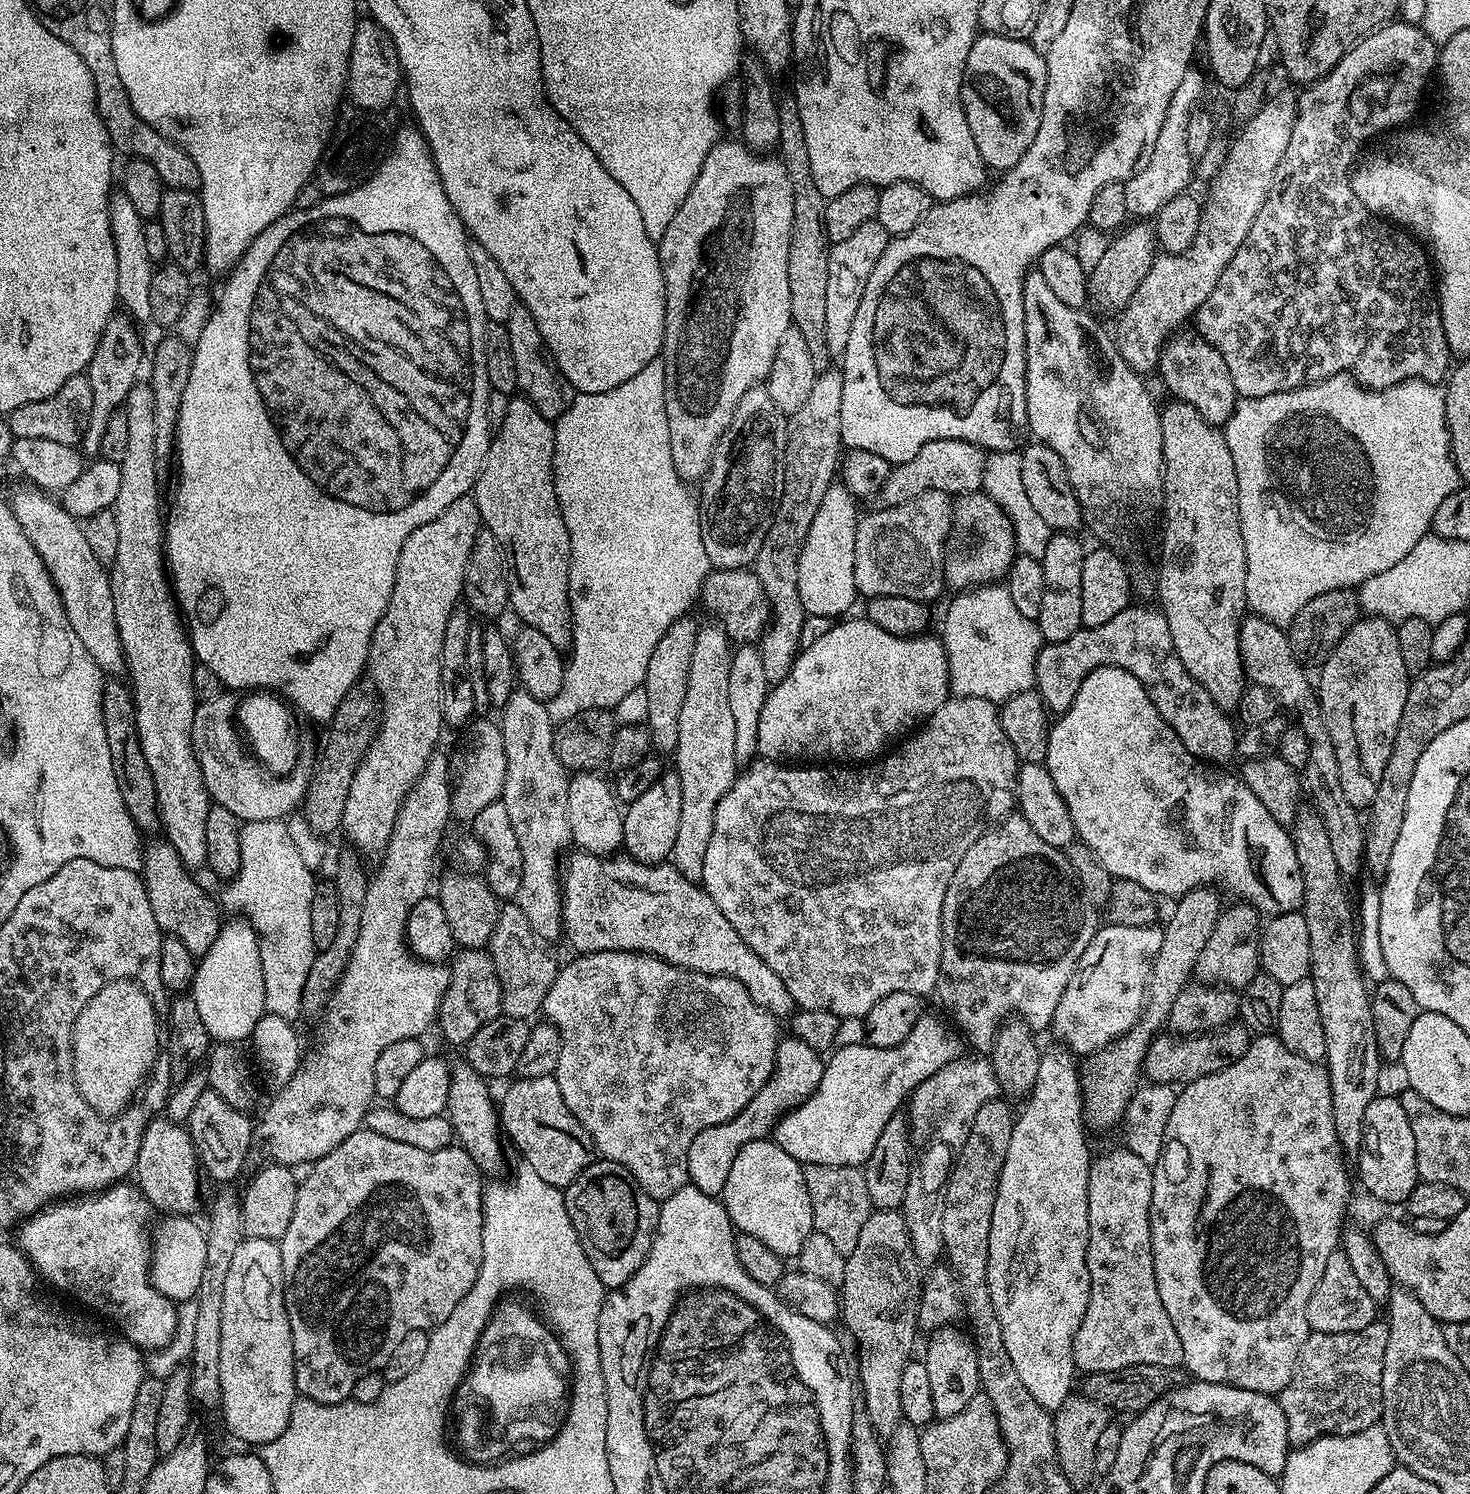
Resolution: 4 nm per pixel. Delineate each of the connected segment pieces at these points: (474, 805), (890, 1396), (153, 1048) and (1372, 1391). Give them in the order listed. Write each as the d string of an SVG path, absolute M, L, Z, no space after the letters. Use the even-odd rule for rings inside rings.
M495 719L478 720L467 729L468 737L464 740L460 761L457 764L455 761L454 771L451 773L452 815L457 821L460 819L471 822L485 806L490 806L490 802L501 799L504 795L506 750L502 730Z
M873 1210L866 1218L866 1226L862 1226L862 1234L858 1234L858 1242L854 1246L854 1250L846 1257L846 1274L844 1275L843 1284L839 1285L840 1294L840 1310L842 1313L842 1321L848 1327L850 1335L856 1339L856 1348L860 1351L860 1380L858 1376L858 1388L864 1391L864 1408L863 1415L868 1417L868 1421L874 1426L874 1430L882 1438L891 1436L892 1431L902 1423L900 1414L900 1382L902 1380L902 1370L908 1365L909 1360L913 1359L914 1352L912 1347L916 1344L916 1332L918 1333L918 1305L920 1302L920 1289L922 1287L922 1268L916 1259L912 1243L910 1242L910 1234L908 1227L904 1221L903 1215L899 1211L891 1212L890 1210Z
M132 978L102 986L78 1014L72 1027L72 1072L76 1075L76 1088L97 1116L119 1116L145 1087L161 1055L156 1016L158 1009L152 1005L149 989Z
M1377 1322L1357 1332L1346 1334L1312 1332L1308 1335L1296 1359L1296 1369L1290 1382L1278 1394L1282 1414L1286 1414L1289 1445L1303 1446L1323 1436L1354 1434L1358 1430L1366 1430L1366 1426L1381 1419L1382 1368L1387 1334L1387 1323Z

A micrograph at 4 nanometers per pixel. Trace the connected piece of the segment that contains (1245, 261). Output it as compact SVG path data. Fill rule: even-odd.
M1389 22L1382 28L1376 29L1375 32L1368 33L1362 40L1356 41L1352 49L1336 63L1334 68L1327 72L1321 80L1314 84L1309 84L1299 93L1296 101L1296 117L1294 118L1294 130L1290 134L1290 146L1286 146L1286 154L1282 158L1282 162L1278 162L1278 170L1272 179L1270 186L1270 194L1266 194L1266 202L1262 202L1262 210L1258 210L1258 218L1254 218L1254 226L1250 226L1250 234L1246 234L1246 242L1242 242L1242 246L1238 246L1238 254L1234 254L1234 258L1230 258L1230 266L1226 266L1226 270L1222 270L1222 278L1218 278L1218 286L1214 286L1214 294L1210 294L1210 298L1206 298L1206 302L1202 302L1202 306L1196 311L1194 317L1195 331L1203 336L1205 340L1209 340L1213 346L1219 348L1222 358L1226 358L1226 366L1232 375L1232 381L1236 387L1237 397L1249 400L1250 398L1262 398L1266 394L1274 394L1275 392L1285 392L1291 388L1303 388L1306 384L1317 384L1320 380L1329 380L1332 376L1351 374L1356 383L1361 384L1363 388L1379 390L1381 388L1389 388L1395 384L1402 383L1403 380L1431 380L1440 382L1449 375L1450 372L1450 353L1448 343L1446 342L1446 334L1442 330L1442 318L1440 317L1440 309L1438 307L1438 292L1434 287L1434 272L1430 267L1429 257L1426 255L1425 249L1407 231L1401 230L1399 227L1393 226L1389 221L1382 220L1380 217L1370 211L1366 206L1362 206L1362 202L1358 202L1358 198L1352 189L1352 169L1357 163L1358 157L1361 155L1360 147L1367 142L1371 136L1376 136L1379 132L1387 133L1389 130L1399 129L1401 126L1407 125L1412 115L1416 112L1416 107L1420 104L1420 99L1424 96L1424 87L1428 84L1428 79L1433 79L1434 73L1438 68L1438 45L1433 42L1426 33L1423 27L1415 24L1405 24L1403 22Z

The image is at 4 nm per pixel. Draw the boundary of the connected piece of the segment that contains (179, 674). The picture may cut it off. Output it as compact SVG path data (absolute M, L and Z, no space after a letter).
M137 382L130 390L122 409L128 415L130 435L126 458L119 464L121 486L114 511L118 518L118 554L110 565L112 593L118 618L118 634L122 638L122 650L127 675L132 675L130 687L132 701L136 704L136 729L142 742L142 754L146 754L146 766L154 774L156 804L160 808L163 835L174 846L185 868L196 870L208 859L206 854L206 814L210 797L200 769L200 757L192 745L192 727L198 703L194 672L198 661L192 655L192 641L188 635L185 617L182 615L170 583L166 567L166 516L160 513L160 476L154 454L154 390L151 383Z

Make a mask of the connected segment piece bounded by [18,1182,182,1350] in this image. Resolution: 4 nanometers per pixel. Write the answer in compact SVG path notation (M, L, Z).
M121 1182L105 1188L103 1192L61 1198L41 1208L19 1225L18 1247L28 1257L41 1281L49 1280L58 1291L73 1296L78 1303L113 1320L120 1327L117 1328L119 1335L125 1336L135 1348L165 1348L170 1338L174 1338L174 1330L182 1316L176 1313L177 1301L164 1297L151 1282L154 1241L152 1215L152 1203L139 1187L132 1182Z

